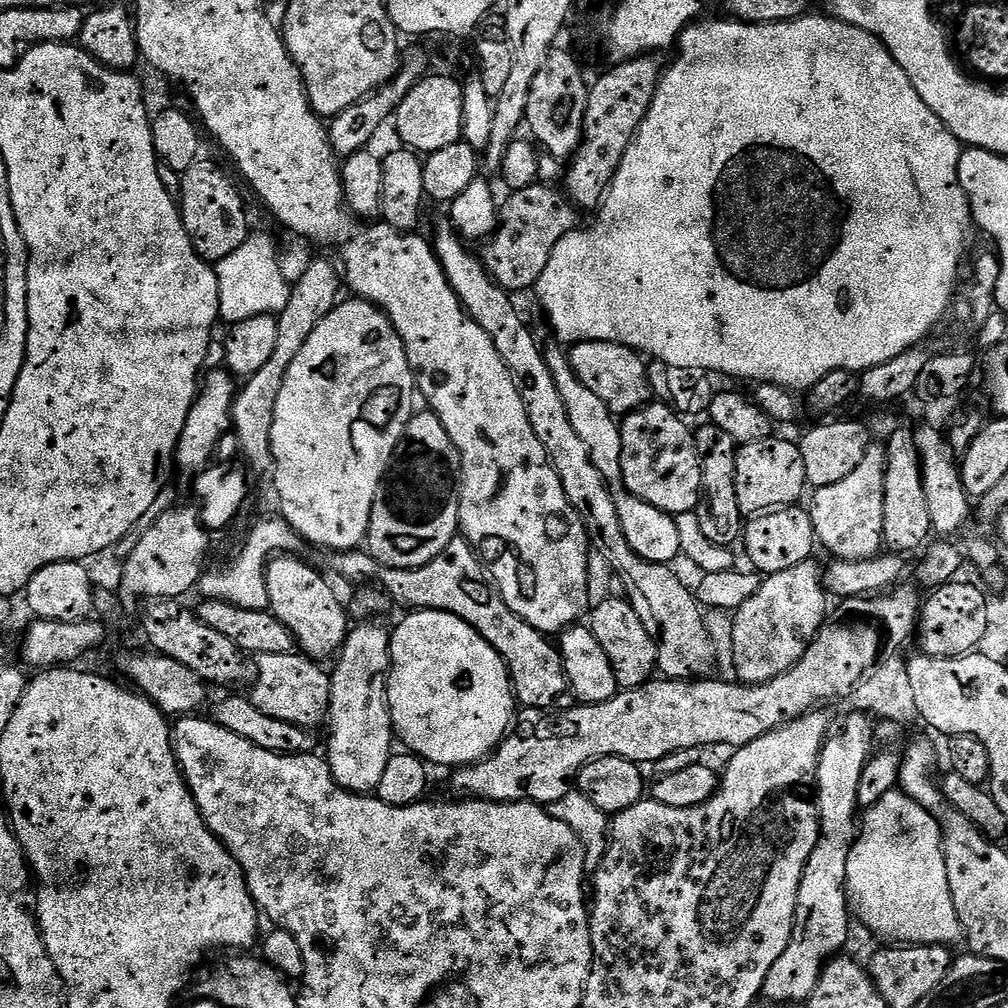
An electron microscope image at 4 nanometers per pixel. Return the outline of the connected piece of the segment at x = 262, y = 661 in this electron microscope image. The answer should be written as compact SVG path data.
M295 651L286 654L266 654L260 656L254 664L254 683L251 685L250 698L262 714L270 714L270 718L282 718L282 722L294 722L296 726L319 729L327 721L328 707L330 706L330 686L332 685L331 675L323 672L317 661Z

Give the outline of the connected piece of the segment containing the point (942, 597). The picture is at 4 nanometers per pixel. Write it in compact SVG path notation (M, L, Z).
M949 582L941 584L923 601L918 621L919 651L925 656L966 656L977 651L982 636L986 634L986 608L989 597L979 583L960 584Z

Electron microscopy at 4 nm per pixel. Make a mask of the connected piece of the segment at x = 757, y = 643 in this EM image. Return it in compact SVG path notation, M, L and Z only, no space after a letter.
M817 559L807 560L782 570L779 574L767 576L761 581L761 586L751 598L738 609L735 609L732 626L732 658L738 674L737 679L749 686L764 684L774 677L783 676L801 660L802 654L812 644L824 621L830 604L827 604L827 591L823 587L822 568Z

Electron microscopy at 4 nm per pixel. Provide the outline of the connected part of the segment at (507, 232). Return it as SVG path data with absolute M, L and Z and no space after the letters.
M537 182L531 184L526 190L512 192L509 200L503 201L498 212L498 227L494 235L483 245L482 259L484 268L492 276L492 279L505 288L510 294L535 289L538 278L542 278L542 270L546 270L546 262L550 262L550 254L558 242L562 242L564 236L571 236L577 231L576 208L559 192L559 187L549 186Z

